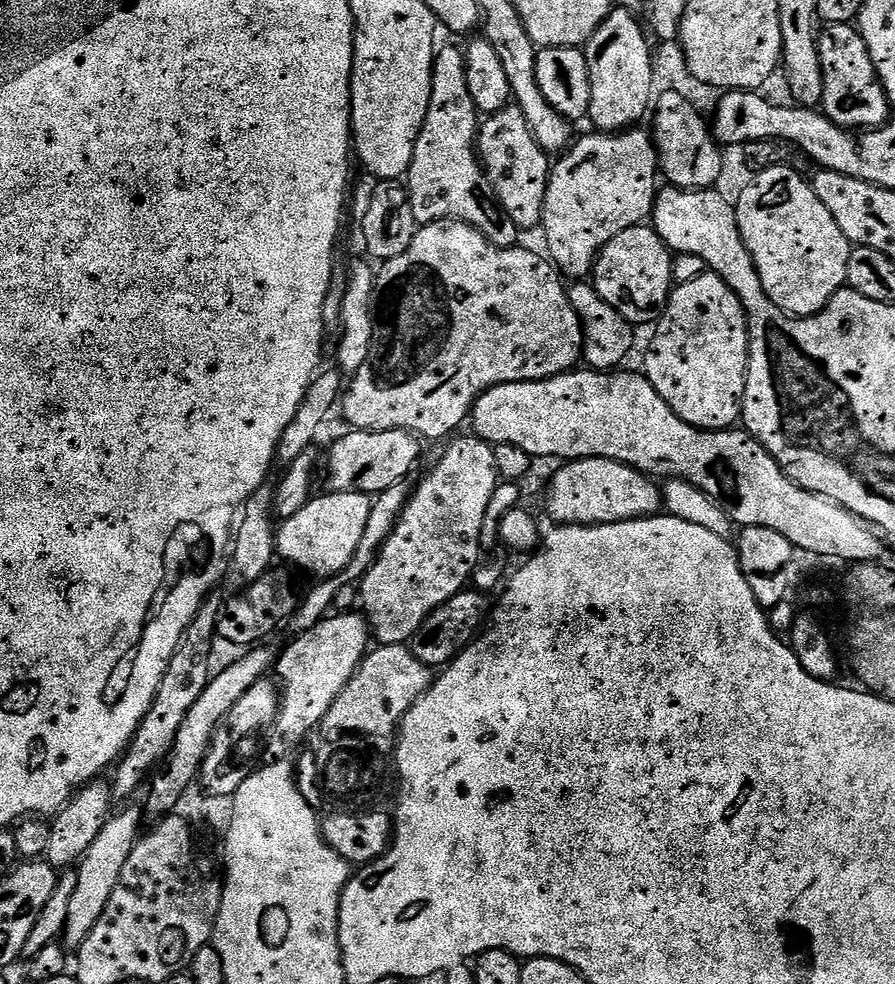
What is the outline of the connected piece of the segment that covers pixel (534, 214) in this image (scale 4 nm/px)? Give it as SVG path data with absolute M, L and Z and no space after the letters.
M509 106L498 110L479 125L478 155L490 186L494 186L494 194L506 214L514 218L517 228L539 229L544 218L550 156L538 146L520 108Z

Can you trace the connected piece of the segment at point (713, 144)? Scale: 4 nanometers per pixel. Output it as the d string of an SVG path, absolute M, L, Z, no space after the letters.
M676 93L663 94L654 100L656 112L656 132L654 143L659 171L673 188L691 188L693 190L712 190L722 171L723 154L709 121L701 112Z

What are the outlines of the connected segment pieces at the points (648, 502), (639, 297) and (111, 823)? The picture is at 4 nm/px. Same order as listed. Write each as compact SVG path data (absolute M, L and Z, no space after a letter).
M578 459L559 468L546 496L546 510L557 525L612 524L661 511L663 495L659 485L635 468L612 459Z
M637 226L630 230L622 230L618 238L611 240L608 245L600 251L596 258L596 267L590 273L590 283L596 289L598 295L622 318L626 318L629 324L639 326L639 324L651 325L659 321L664 314L664 309L668 307L668 299L672 297L674 281L672 279L672 262L674 253L662 237L656 233L656 229L651 226Z
M125 807L124 811L113 813L106 825L92 842L84 857L80 860L76 873L78 878L77 889L70 898L69 913L66 918L66 926L62 937L65 947L70 950L78 950L86 940L88 934L93 930L94 925L102 916L110 895L118 884L122 874L122 867L126 864L133 847L140 836L140 824L142 825L142 812L139 807Z

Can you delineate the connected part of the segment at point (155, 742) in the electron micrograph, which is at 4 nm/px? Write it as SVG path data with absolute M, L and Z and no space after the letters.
M213 589L199 608L199 612L190 626L184 631L179 650L175 652L166 674L163 675L159 692L147 712L146 718L140 723L140 728L133 736L128 750L115 767L114 773L116 772L116 774L110 784L112 799L115 803L127 803L126 800L135 794L140 784L147 781L149 774L167 756L177 738L178 729L182 726L183 719L189 713L190 706L194 706L194 702L198 700L200 693L208 685L209 654L217 637L216 626L225 601L221 589Z

